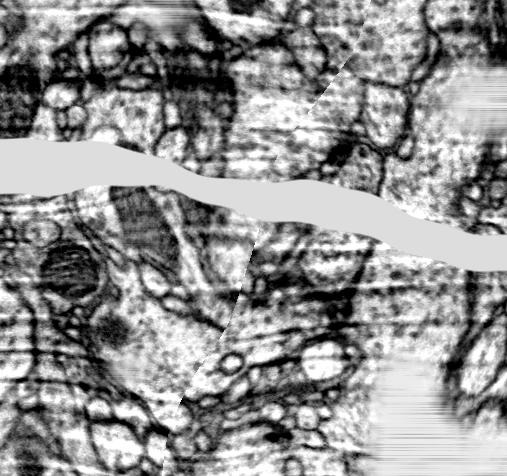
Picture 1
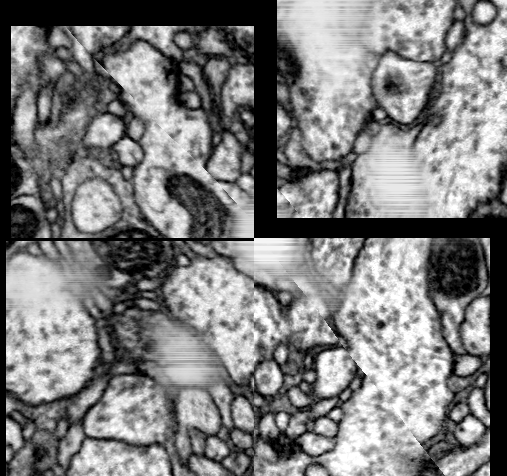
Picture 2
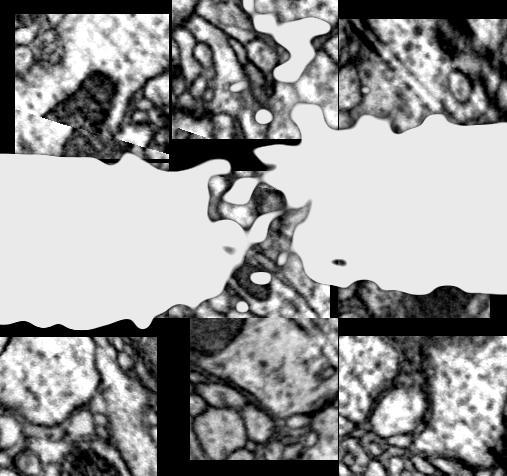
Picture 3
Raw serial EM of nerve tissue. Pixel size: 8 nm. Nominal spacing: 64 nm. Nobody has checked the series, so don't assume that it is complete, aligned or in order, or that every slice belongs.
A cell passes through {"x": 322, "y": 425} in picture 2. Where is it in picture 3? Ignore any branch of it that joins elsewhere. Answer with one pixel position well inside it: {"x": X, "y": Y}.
{"x": 377, "y": 474}

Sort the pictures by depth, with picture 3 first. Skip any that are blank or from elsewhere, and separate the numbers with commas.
3, 1, 2

